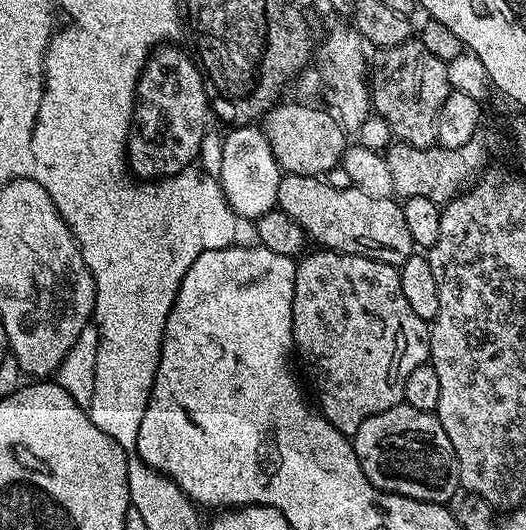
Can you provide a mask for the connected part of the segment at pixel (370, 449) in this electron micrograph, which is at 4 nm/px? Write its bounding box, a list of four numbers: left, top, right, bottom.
[351,402,461,505]

